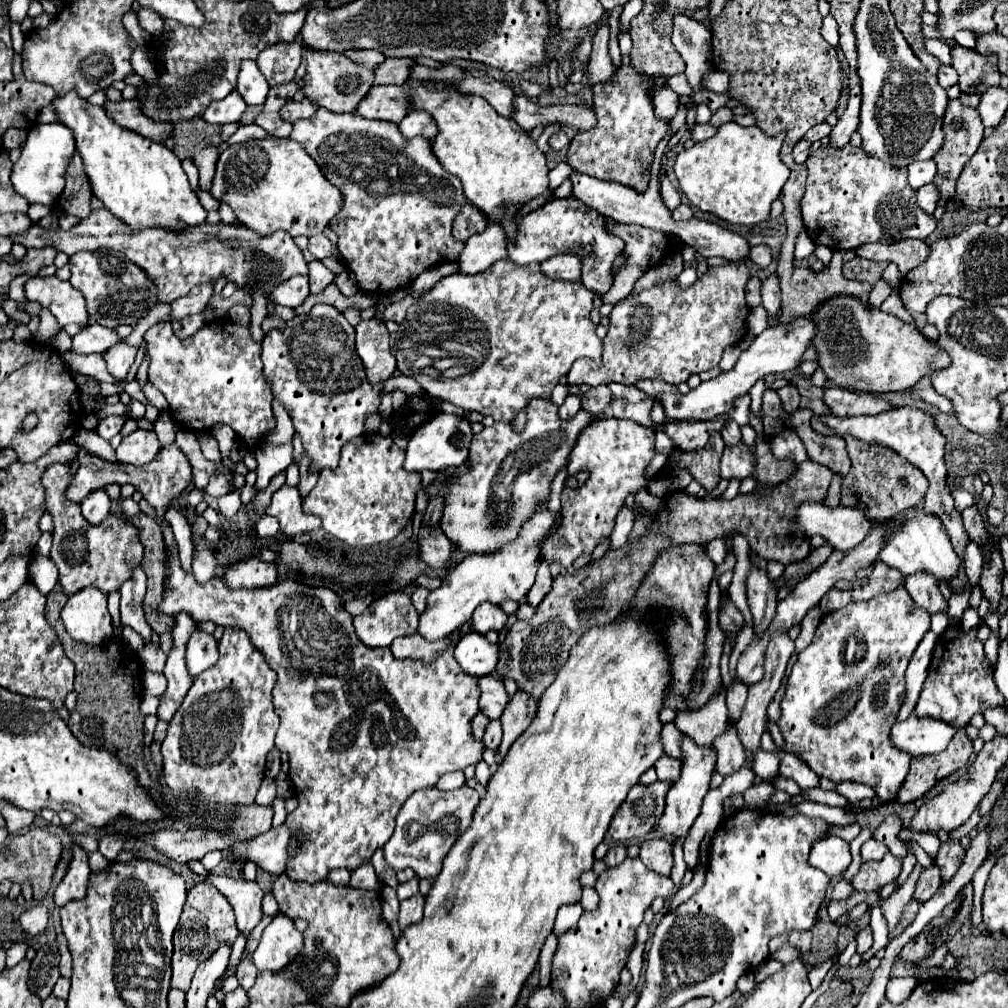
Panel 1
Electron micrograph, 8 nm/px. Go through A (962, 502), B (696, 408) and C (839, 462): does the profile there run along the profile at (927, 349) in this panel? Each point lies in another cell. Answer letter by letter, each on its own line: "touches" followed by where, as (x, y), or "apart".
A: apart
B: touches (814, 328)
C: apart

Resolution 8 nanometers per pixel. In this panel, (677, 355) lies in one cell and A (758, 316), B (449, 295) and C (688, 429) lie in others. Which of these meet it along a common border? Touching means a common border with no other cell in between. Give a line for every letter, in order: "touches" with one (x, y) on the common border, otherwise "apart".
A: touches (746, 320)
B: touches (589, 358)
C: apart

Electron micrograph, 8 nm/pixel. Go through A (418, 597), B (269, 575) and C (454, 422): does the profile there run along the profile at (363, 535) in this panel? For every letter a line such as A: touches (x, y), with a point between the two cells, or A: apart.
A: apart
B: apart
C: touches (407, 469)

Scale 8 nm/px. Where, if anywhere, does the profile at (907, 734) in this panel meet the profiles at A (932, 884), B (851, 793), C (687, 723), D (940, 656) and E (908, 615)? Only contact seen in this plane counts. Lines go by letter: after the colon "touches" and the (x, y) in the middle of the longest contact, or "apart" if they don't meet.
A: apart
B: apart
C: apart
D: touches (934, 718)
E: touches (896, 746)

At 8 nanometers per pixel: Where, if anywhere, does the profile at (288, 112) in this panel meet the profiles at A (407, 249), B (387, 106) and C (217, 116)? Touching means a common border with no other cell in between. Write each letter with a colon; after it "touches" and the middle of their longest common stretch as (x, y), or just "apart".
A: touches (306, 118)
B: apart
C: apart

